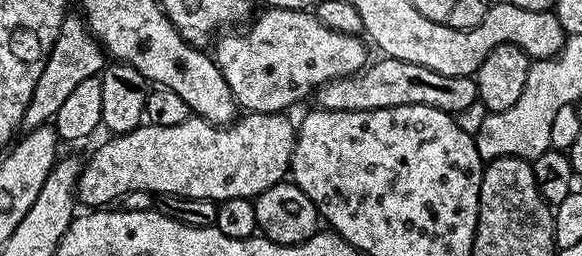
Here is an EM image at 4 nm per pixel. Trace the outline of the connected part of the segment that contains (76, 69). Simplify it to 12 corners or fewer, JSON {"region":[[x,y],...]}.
{"region":[[64,18],[22,129],[48,125],[105,51],[86,21]]}

